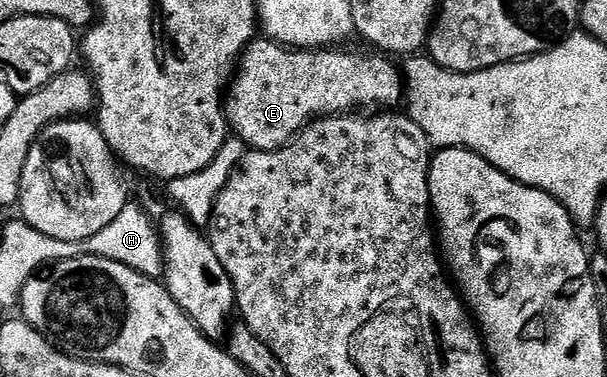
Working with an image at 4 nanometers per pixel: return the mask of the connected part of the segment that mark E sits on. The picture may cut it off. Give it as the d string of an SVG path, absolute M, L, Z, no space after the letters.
M255 39L246 47L246 52L242 54L237 66L236 72L228 86L228 92L224 97L226 106L226 120L233 136L238 137L251 150L259 149L260 151L272 151L273 149L283 149L286 145L297 137L298 132L311 121L319 117L328 117L340 113L353 113L358 110L362 111L390 111L398 104L401 106L404 101L404 77L393 65L391 58L386 55L374 55L378 57L369 57L366 53L345 53L342 47L327 47L325 49L288 49L284 45L279 45L276 41L269 39Z

